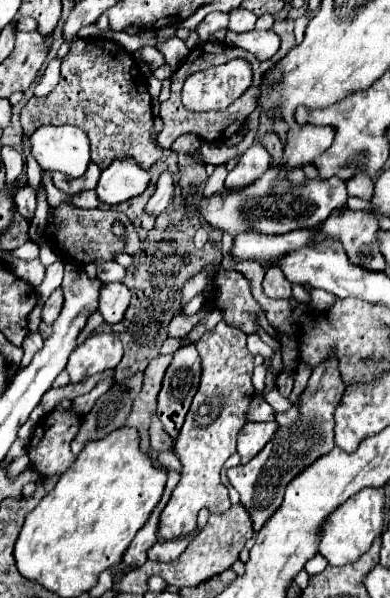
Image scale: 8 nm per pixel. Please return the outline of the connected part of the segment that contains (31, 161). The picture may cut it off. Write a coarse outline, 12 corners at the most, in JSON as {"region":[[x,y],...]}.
{"region":[[22,135],[22,153],[26,159],[29,185],[37,190],[42,170],[30,153],[27,136]]}

